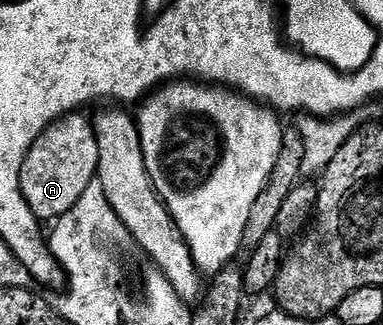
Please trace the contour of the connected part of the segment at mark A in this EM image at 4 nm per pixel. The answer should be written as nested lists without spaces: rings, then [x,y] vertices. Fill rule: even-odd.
[[[86,114],[64,115],[62,119],[45,128],[21,165],[21,193],[29,209],[33,209],[33,213],[41,221],[57,221],[62,215],[69,213],[69,209],[73,209],[73,205],[81,201],[85,189],[96,182],[99,158],[95,124],[83,115]]]

